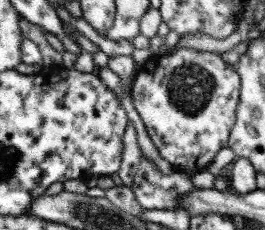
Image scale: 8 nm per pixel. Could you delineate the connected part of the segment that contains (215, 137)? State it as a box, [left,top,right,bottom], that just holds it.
[132,49,241,176]

